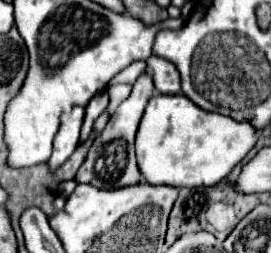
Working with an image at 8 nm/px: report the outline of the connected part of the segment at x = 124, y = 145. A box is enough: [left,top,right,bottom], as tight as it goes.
[75,73,153,189]

